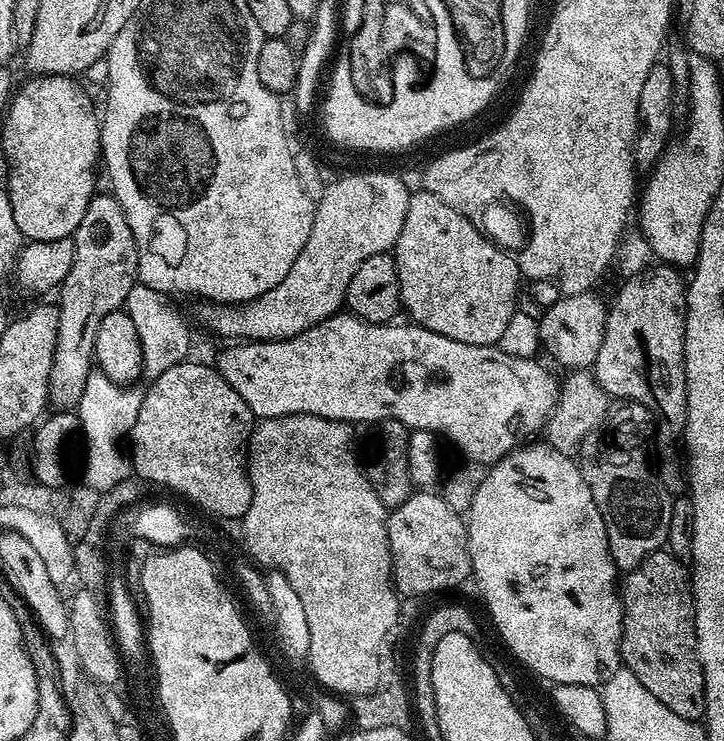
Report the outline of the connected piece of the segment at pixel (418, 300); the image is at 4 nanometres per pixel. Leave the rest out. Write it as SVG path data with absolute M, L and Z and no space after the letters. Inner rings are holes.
M414 192L408 197L408 209L406 210L406 222L402 222L402 234L396 240L394 249L394 259L396 269L398 270L398 282L400 283L400 303L405 313L409 312L411 323L418 324L420 327L430 330L434 334L442 334L446 338L454 338L458 342L466 342L467 344L491 344L496 346L505 333L506 326L510 323L510 318L516 313L516 298L522 291L522 277L520 274L520 265L515 255L509 254L505 249L497 247L491 239L488 238L473 224L472 220L460 214L450 206L446 206L446 202L442 202L442 198L438 198L429 192Z

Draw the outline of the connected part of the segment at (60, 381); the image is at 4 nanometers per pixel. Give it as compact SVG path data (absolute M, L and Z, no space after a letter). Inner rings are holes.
M93 195L90 206L86 206L86 214L82 214L82 222L78 222L71 237L74 262L70 262L70 274L66 274L58 289L58 338L48 387L49 405L56 410L79 409L82 390L86 390L88 375L94 370L98 326L106 314L125 307L140 274L138 246L122 206L115 196L100 195Z

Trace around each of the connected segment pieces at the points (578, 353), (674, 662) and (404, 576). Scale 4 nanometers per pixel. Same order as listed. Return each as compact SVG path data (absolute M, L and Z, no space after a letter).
M591 291L573 296L564 296L554 306L545 311L540 319L540 343L543 351L548 351L564 370L588 370L602 350L604 327L608 318L608 308Z
M667 550L652 552L622 580L624 629L620 639L620 658L623 667L630 669L634 678L674 714L687 720L703 721L706 710L706 686L696 649L696 601L692 598L692 581L685 561Z
M432 490L413 491L402 506L387 513L387 518L392 579L401 597L444 592L469 579L472 563L468 553L468 526L461 513L446 506L443 495Z

